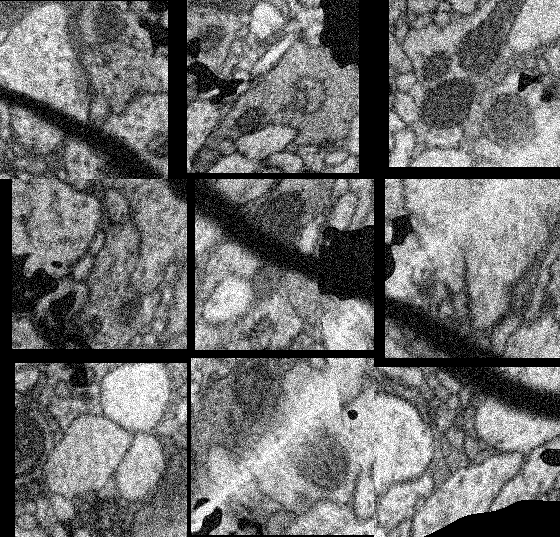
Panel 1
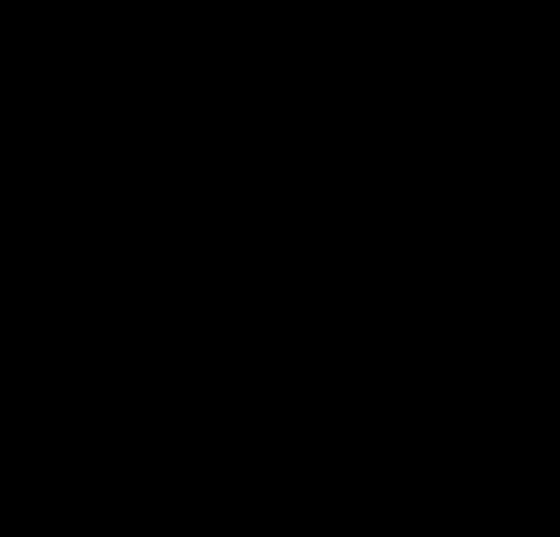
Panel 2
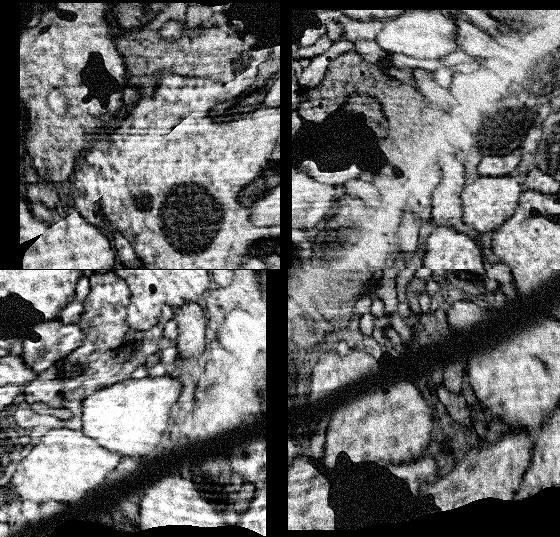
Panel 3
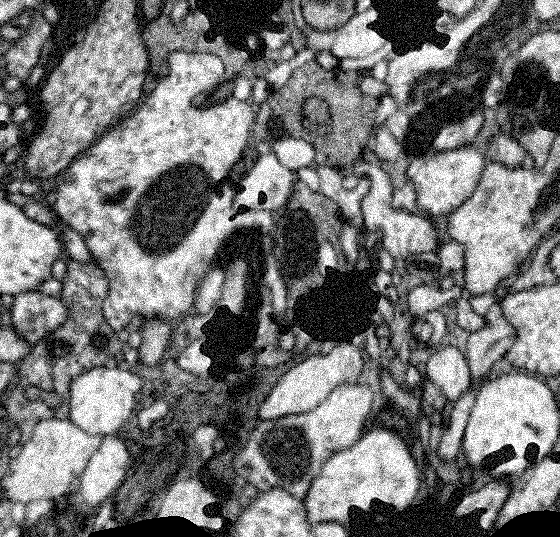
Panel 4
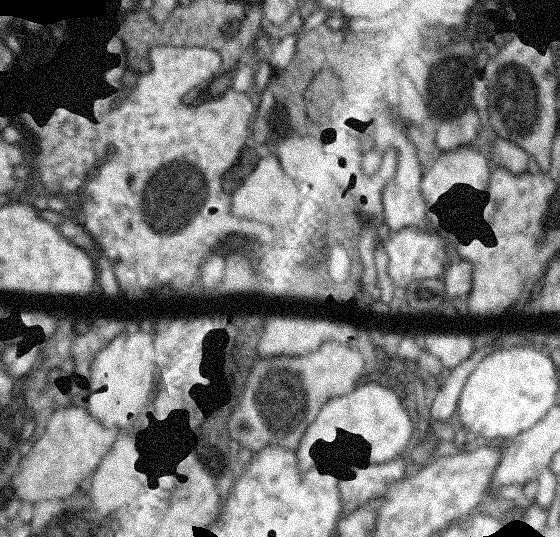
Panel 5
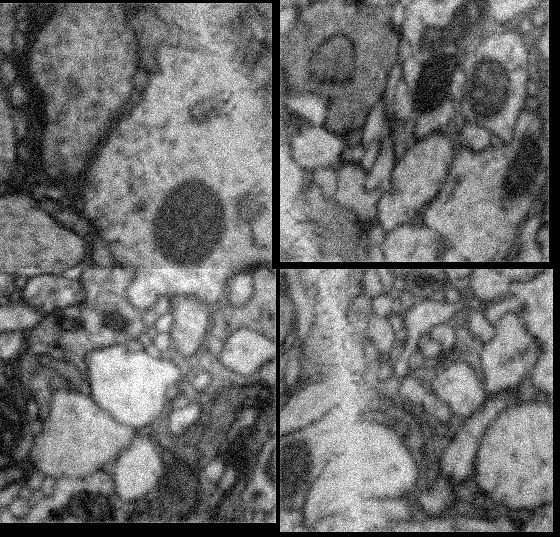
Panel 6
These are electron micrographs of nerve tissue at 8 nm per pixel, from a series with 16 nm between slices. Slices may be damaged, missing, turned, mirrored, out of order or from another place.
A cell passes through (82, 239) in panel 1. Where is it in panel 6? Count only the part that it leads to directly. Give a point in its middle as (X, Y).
(19, 250)

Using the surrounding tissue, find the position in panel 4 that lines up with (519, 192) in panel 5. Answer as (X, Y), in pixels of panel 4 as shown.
(510, 184)

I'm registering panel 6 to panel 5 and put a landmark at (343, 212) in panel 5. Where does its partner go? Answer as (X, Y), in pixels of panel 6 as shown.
(341, 225)

